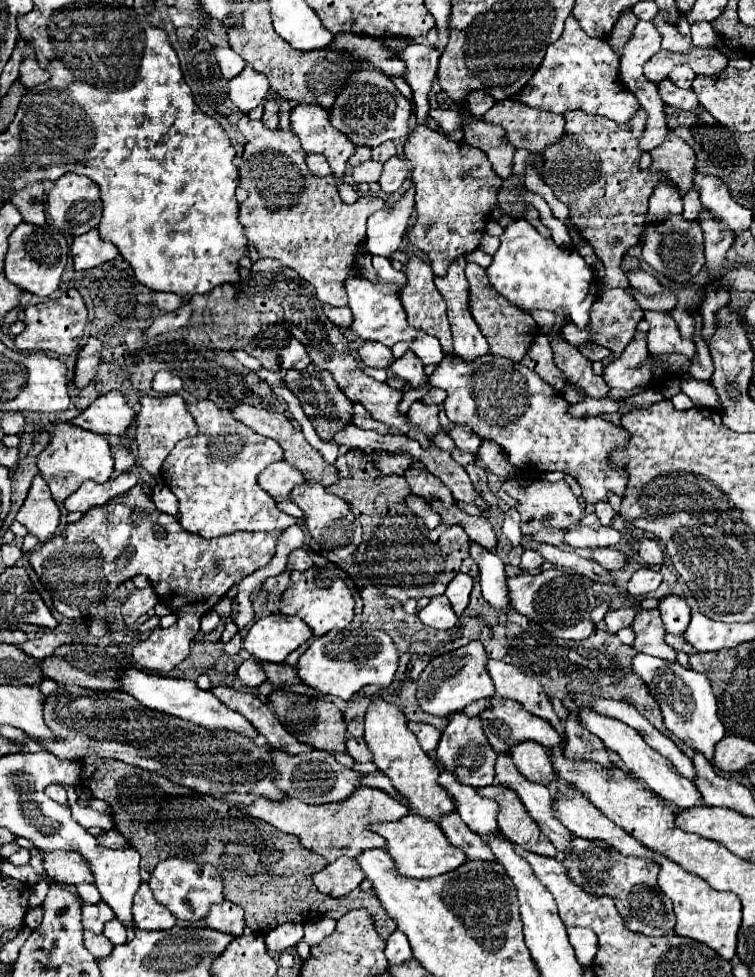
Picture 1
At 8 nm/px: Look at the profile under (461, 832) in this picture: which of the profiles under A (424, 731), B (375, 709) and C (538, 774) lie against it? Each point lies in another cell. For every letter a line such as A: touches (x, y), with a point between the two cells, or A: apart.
A: apart
B: touches (447, 815)
C: apart

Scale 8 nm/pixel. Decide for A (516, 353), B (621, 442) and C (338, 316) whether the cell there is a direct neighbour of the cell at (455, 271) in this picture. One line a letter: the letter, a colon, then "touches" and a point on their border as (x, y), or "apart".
A: touches (470, 311)
B: touches (471, 361)
C: apart

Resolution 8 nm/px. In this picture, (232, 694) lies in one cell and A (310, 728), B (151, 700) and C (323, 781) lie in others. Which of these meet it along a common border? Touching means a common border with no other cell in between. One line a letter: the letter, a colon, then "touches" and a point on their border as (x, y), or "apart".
A: touches (285, 728)
B: touches (234, 710)
C: touches (290, 753)

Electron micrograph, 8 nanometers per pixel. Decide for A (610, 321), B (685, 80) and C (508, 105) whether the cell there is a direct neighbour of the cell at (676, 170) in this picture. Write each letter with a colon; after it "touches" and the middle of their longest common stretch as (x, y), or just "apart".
A: touches (613, 287)
B: apart
C: touches (560, 137)

